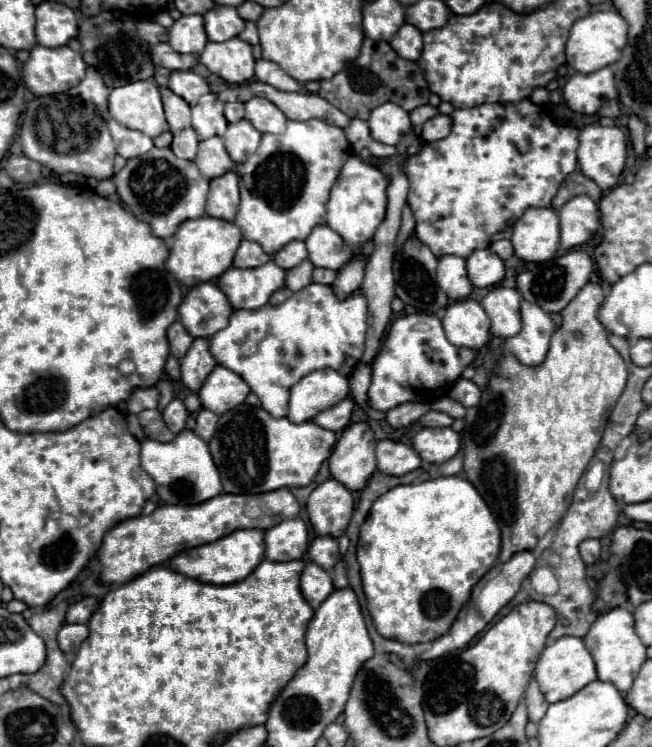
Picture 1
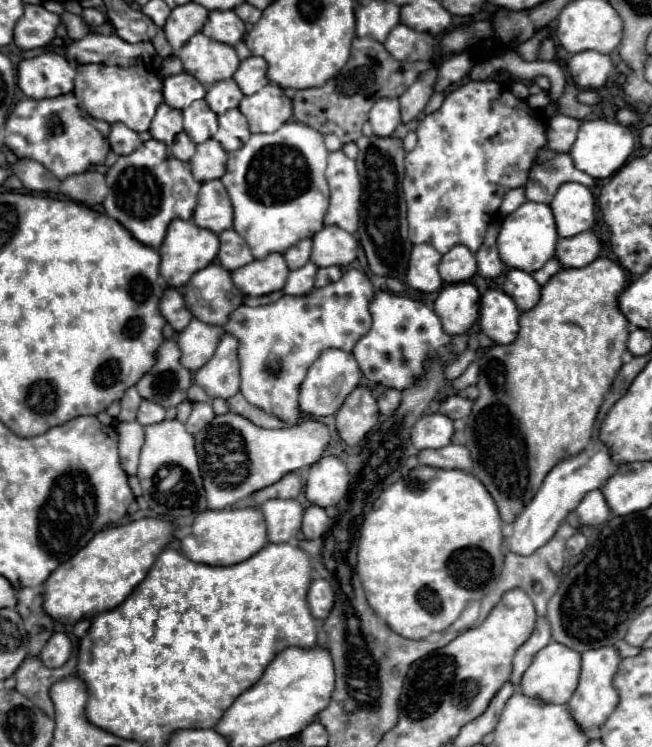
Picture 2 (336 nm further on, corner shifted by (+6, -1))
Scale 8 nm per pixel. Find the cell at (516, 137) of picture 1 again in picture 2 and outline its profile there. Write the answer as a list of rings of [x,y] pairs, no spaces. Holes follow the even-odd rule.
[[[470,80],[452,90],[436,112],[424,116],[416,128],[416,134],[418,142],[414,150],[406,152],[404,156],[406,172],[402,182],[408,204],[410,242],[432,244],[440,254],[456,244],[464,244],[476,252],[484,242],[486,228],[498,212],[504,194],[526,182],[536,152],[546,144],[546,124],[536,116],[536,110],[532,110],[526,100],[516,98],[498,82]]]

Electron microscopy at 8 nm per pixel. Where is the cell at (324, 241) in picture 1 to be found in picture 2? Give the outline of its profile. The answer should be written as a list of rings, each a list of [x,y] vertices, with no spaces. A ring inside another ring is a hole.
[[[324,226],[314,238],[312,262],[316,266],[348,266],[356,260],[358,240],[338,226]]]

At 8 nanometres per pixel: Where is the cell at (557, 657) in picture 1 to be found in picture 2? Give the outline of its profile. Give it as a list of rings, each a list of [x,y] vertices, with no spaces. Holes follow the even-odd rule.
[[[552,642],[534,656],[532,664],[528,666],[528,670],[520,680],[520,692],[530,698],[540,698],[542,702],[566,704],[578,686],[578,676],[580,676],[580,654],[570,650],[568,646]]]

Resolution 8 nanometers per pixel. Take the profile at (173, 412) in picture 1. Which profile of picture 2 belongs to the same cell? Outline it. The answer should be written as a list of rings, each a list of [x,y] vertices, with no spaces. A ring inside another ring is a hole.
[[[142,400],[140,408],[138,408],[138,414],[136,414],[136,422],[142,424],[142,426],[148,426],[148,424],[162,422],[164,416],[166,416],[166,410],[160,404],[150,402],[150,400]]]

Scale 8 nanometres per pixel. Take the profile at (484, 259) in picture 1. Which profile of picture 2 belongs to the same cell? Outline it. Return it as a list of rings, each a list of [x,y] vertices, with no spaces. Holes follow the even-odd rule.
[[[454,246],[446,254],[442,254],[442,260],[438,264],[440,278],[446,284],[470,280],[476,274],[476,268],[476,258],[466,246]]]

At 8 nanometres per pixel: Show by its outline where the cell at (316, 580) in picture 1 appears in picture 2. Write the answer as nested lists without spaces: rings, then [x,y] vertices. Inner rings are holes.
[[[312,580],[308,590],[308,606],[312,616],[318,620],[326,620],[334,606],[334,590],[326,580]]]

